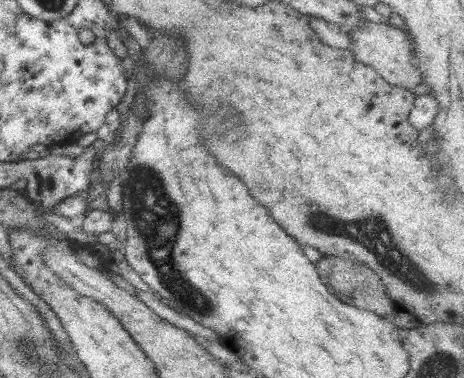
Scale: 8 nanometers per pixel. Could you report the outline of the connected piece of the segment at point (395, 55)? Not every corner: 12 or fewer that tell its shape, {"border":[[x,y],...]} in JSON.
{"border":[[370,21],[350,31],[355,59],[412,90],[414,43],[404,28]]}

